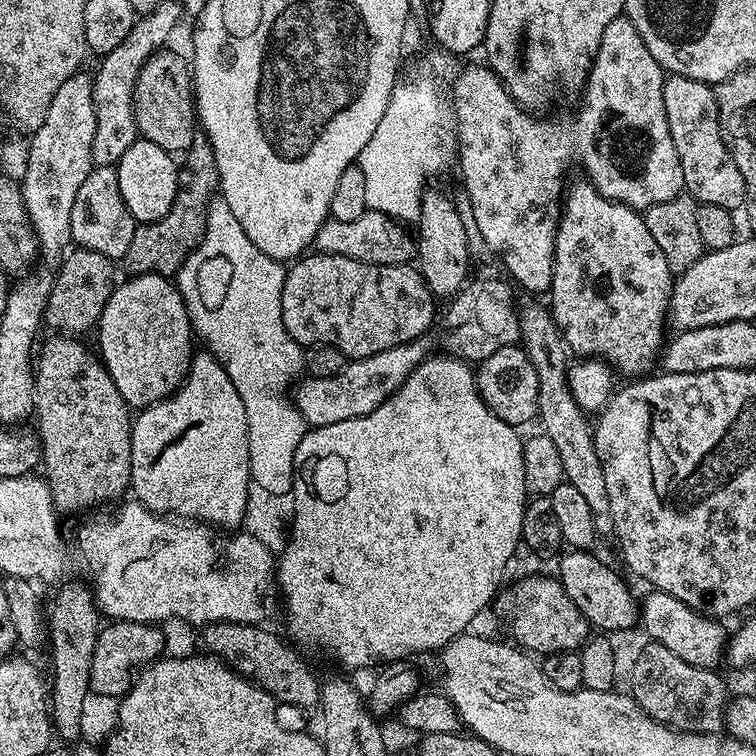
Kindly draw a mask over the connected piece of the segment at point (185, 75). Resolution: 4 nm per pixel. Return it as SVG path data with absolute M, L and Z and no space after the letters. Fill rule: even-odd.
M161 50L142 66L134 86L134 118L137 133L143 139L162 146L162 150L183 154L194 142L198 130L196 102L192 91L192 69L189 61L176 52Z

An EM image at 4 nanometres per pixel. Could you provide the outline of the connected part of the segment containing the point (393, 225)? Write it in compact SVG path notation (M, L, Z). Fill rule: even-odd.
M371 210L362 213L354 222L338 222L331 218L321 223L314 237L316 252L334 254L342 258L354 258L367 264L407 264L417 259L413 233L408 233L403 223L391 220L386 214Z

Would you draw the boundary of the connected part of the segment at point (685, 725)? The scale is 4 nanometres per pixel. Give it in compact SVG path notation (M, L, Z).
M647 641L630 670L629 693L652 720L680 732L719 733L730 691L715 669L692 666L660 643Z

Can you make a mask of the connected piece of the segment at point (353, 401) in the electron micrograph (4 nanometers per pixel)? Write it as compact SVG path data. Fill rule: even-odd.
M427 335L406 342L402 346L390 346L382 354L348 362L340 373L332 377L304 378L295 385L294 403L302 414L305 425L321 428L334 422L346 422L346 418L367 417L382 402L386 402L410 378L412 371L429 356L434 348Z

